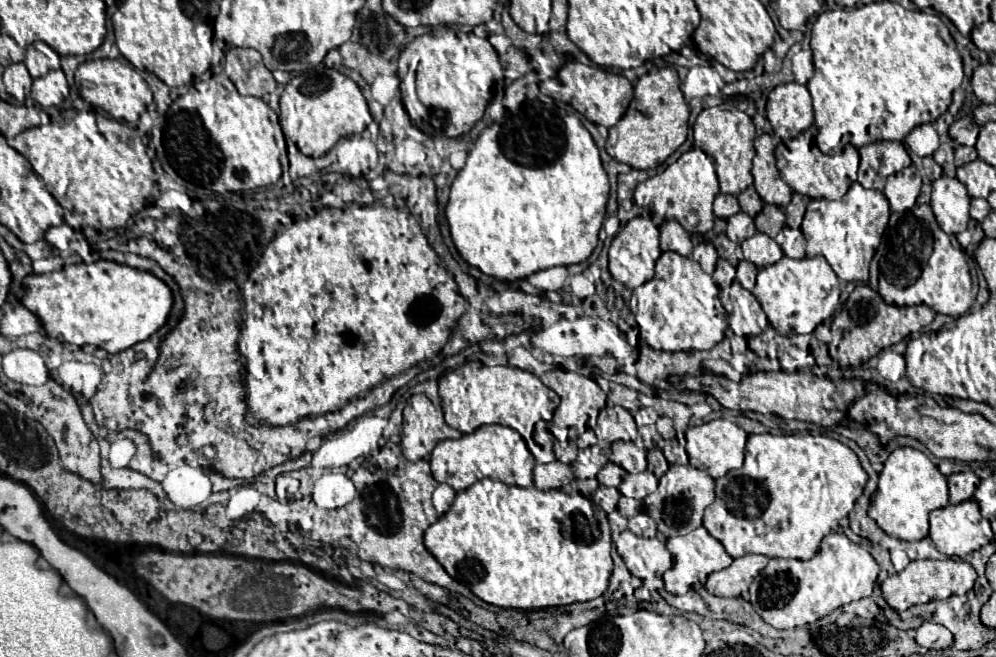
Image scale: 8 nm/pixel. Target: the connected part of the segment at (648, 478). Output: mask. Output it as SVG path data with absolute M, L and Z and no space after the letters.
M651 470L639 474L639 476L627 476L619 490L625 494L625 496L631 496L631 498L637 498L637 500L643 500L647 494L655 492L657 490L657 478L653 476Z

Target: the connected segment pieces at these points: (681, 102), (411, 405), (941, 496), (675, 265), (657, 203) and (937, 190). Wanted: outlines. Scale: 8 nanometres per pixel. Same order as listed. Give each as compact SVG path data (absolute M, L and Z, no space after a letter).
M667 66L667 68L661 68L657 72L651 72L651 74L645 74L637 80L635 84L635 98L631 100L625 116L619 120L617 124L617 134L615 134L615 126L609 128L609 138L607 138L607 144L605 144L605 150L611 158L615 158L617 162L623 162L631 168L637 168L637 170L649 170L649 168L657 168L661 166L687 138L687 120L689 120L689 106L683 98L683 92L679 88L679 76L677 76L677 70L673 66Z
M425 394L411 396L403 408L403 456L411 462L429 460L435 444L447 438L461 438L461 432L445 424L443 412Z
M897 448L885 462L879 474L879 486L871 496L869 516L891 538L921 540L929 534L929 512L945 508L949 504L947 480L937 466L915 448Z
M663 252L655 264L655 276L633 290L631 302L639 336L655 350L711 350L725 338L727 312L719 302L719 288L693 258Z
M691 148L677 162L669 164L661 174L655 174L641 182L635 190L635 202L645 208L651 218L659 224L663 220L679 220L687 232L705 234L713 228L713 198L719 194L715 164L699 148Z
M941 176L932 184L931 208L945 234L959 234L970 220L971 198L957 178Z

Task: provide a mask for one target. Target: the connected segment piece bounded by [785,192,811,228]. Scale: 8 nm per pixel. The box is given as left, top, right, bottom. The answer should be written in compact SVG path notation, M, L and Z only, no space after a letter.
M793 194L793 200L791 204L785 208L785 216L787 216L787 226L791 228L799 228L801 226L801 220L803 220L803 214L805 214L805 208L809 204L809 196L803 196L803 194Z

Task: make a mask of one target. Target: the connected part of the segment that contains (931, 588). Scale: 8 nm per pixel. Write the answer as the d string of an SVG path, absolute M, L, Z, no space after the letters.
M947 558L947 560L915 560L903 572L889 576L881 584L881 590L883 590L883 598L887 600L887 604L893 610L903 612L915 604L925 604L931 600L943 600L943 598L949 598L953 594L965 594L973 588L975 580L977 580L975 568L963 560L953 560L953 558Z

